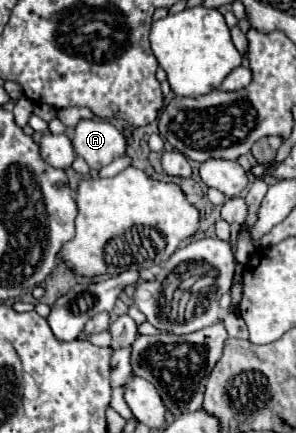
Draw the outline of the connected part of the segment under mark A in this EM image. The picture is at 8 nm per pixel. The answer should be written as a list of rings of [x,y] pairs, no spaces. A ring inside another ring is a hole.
[[[79,120],[73,126],[71,144],[75,154],[97,170],[125,154],[127,148],[123,134],[107,120]]]

